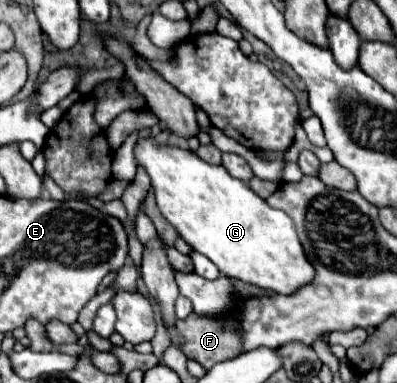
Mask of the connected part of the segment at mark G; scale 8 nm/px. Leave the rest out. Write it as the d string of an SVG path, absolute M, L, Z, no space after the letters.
M152 135L136 141L134 157L136 157L136 163L146 169L152 181L152 189L154 189L154 197L160 213L166 217L166 221L172 227L176 227L180 237L194 251L206 255L220 269L220 273L258 285L262 289L272 289L280 295L282 293L292 295L300 285L310 283L310 279L314 277L314 267L304 255L304 249L298 241L292 219L284 211L272 209L244 181L232 177L226 171L226 167L210 165L190 149L180 149L176 145L158 145Z

